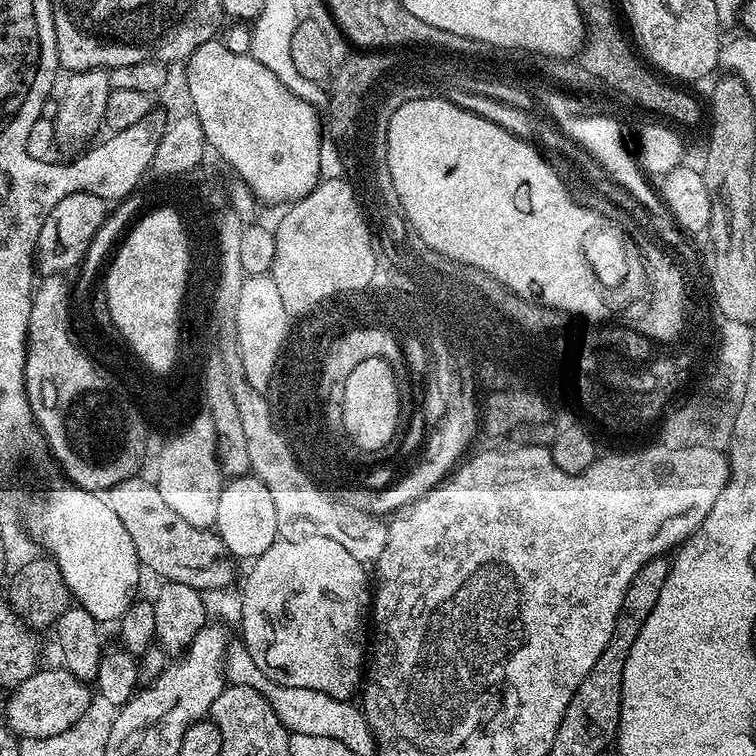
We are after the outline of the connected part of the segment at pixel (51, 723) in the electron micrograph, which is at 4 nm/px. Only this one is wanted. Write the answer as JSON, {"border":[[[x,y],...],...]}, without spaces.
{"border":[[[62,666],[39,669],[15,688],[6,704],[5,725],[17,737],[58,735],[74,725],[87,712],[84,692],[91,687]]]}

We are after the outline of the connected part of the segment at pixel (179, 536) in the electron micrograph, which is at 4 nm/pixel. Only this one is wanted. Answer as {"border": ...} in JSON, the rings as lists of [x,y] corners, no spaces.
{"border":[[[151,479],[121,480],[107,489],[108,505],[122,518],[130,542],[138,554],[141,565],[152,572],[157,572],[164,582],[182,582],[201,590],[212,588],[231,588],[236,576],[233,557],[225,548],[223,541],[215,531],[206,528],[195,528],[190,522],[166,506],[162,494],[158,494]]]}

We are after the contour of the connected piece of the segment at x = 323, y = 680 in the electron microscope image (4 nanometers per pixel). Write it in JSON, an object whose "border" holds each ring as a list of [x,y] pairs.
{"border":[[[309,534],[299,538],[277,538],[265,553],[253,559],[244,584],[248,587],[246,591],[246,625],[248,624],[248,637],[246,643],[250,658],[262,670],[264,676],[269,676],[275,684],[285,684],[286,686],[298,686],[299,688],[309,688],[318,690],[322,694],[330,694],[330,698],[351,701],[352,695],[357,695],[362,684],[362,669],[366,664],[366,636],[364,640],[364,624],[366,628],[366,617],[370,612],[370,576],[366,573],[365,565],[354,558],[339,542],[334,542],[334,538],[326,538]]]}

